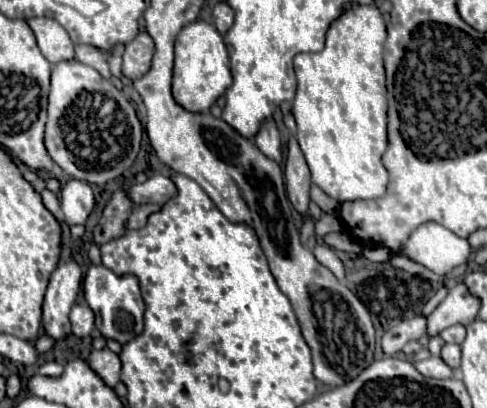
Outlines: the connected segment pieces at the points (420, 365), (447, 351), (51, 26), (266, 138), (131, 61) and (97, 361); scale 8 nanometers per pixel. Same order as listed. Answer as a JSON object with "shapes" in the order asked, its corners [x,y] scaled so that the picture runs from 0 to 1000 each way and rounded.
{"shapes":[[[[885,873],[877,882],[864,882],[852,892],[852,902],[877,926],[926,926],[930,922],[930,907],[901,873]]],[[[914,843],[906,858],[906,877],[934,907],[943,912],[947,897],[947,848],[943,843]]],[[[60,44],[55,59],[76,93],[80,123],[105,157],[150,142],[150,103],[121,54],[109,44]]],[[[548,294],[536,309],[532,328],[524,333],[524,353],[544,382],[561,387],[565,397],[577,397],[577,343],[573,343],[573,319],[561,294]]],[[[290,78],[257,113],[253,132],[253,186],[281,196],[310,167],[310,137],[314,137],[314,98],[306,83]]],[[[224,853],[211,858],[191,858],[183,868],[183,897],[216,931],[220,946],[236,951],[236,941],[244,936],[244,917],[248,917],[248,882],[236,863],[228,863]]]]}

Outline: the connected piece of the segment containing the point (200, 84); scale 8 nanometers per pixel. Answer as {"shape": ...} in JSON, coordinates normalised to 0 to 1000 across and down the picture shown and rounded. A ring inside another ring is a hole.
{"shape":[[[400,49],[376,64],[359,103],[359,167],[355,167],[355,240],[368,260],[392,275],[425,275],[433,255],[462,230],[474,211],[470,132],[458,88],[421,49]]]}

